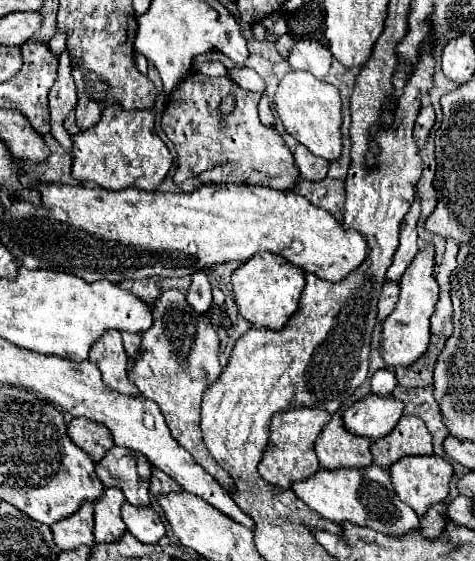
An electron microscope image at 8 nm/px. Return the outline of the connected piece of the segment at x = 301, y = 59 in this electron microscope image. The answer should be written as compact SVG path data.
M298 40L288 54L288 64L292 66L292 70L306 70L320 80L324 80L324 76L328 74L330 62L330 50L320 46L316 40Z

